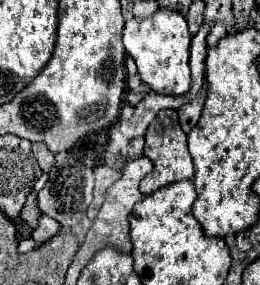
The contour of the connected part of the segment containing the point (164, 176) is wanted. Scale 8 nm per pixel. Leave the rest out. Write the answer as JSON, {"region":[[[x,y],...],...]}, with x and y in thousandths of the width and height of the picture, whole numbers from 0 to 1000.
{"region":[[[627,386],[565,449],[558,470],[558,547],[588,568],[588,604],[565,611],[542,646],[535,667],[550,681],[581,681],[642,646],[665,646],[681,632],[735,632],[750,596],[742,596],[742,561],[735,540],[719,526],[719,477],[688,442],[688,414],[673,386]]]}

